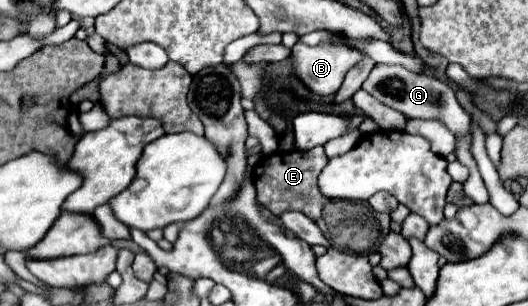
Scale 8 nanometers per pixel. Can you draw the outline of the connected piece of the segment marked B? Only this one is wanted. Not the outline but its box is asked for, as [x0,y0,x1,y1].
[292,43,362,95]

